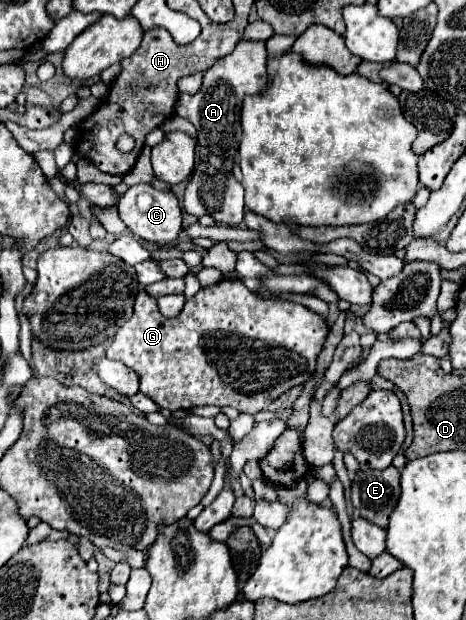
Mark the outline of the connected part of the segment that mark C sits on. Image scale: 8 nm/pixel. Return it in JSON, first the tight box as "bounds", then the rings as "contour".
{"bounds":[118,184,182,246],"contour":[[[150,184],[130,186],[118,200],[118,212],[122,222],[132,230],[136,238],[154,242],[158,246],[172,246],[182,230],[182,208],[178,198],[170,190],[156,190]]]}

